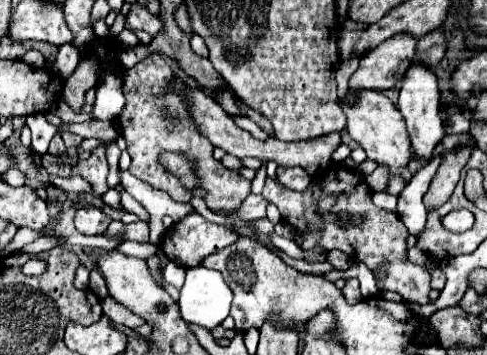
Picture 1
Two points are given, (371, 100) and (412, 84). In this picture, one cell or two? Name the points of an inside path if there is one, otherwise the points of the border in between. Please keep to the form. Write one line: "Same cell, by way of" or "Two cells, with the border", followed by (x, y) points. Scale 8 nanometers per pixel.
Two cells, with the border (397, 107), (399, 108), (399, 111), (401, 112), (403, 119), (406, 121), (406, 128), (408, 134), (410, 134), (411, 147), (414, 155)

